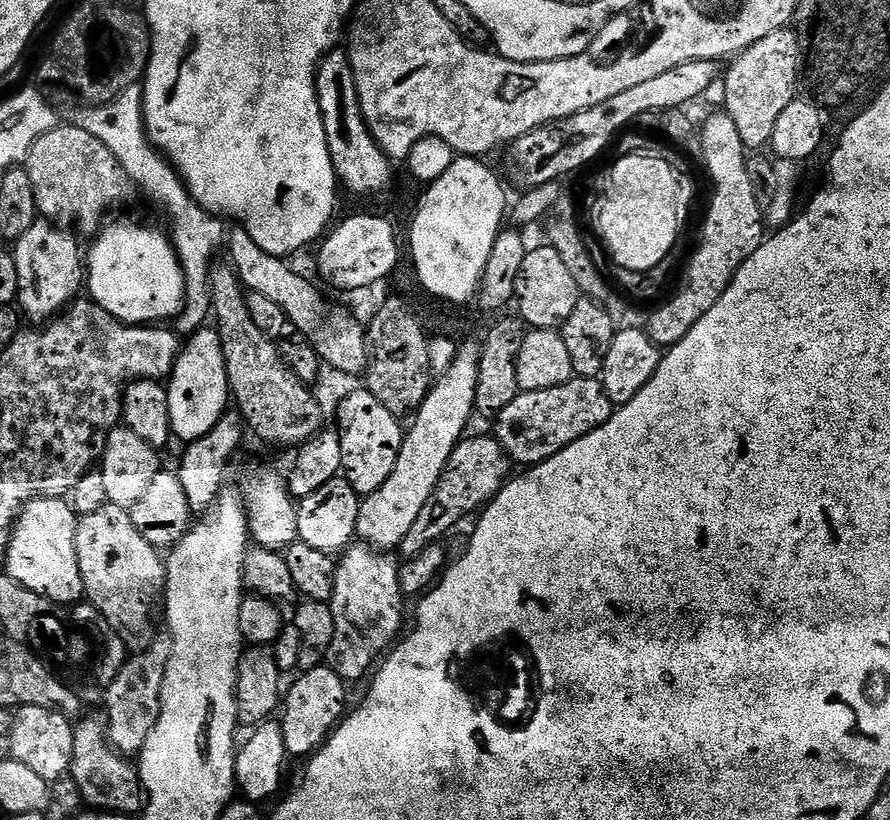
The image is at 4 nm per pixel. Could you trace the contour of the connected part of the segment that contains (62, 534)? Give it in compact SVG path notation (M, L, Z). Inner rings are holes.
M38 496L21 509L12 542L8 547L7 575L34 594L51 600L53 605L75 606L85 599L84 579L78 562L76 526L78 513L67 499L58 496Z

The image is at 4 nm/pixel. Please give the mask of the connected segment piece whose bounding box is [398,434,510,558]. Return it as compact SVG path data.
M495 435L471 436L461 440L450 454L448 465L434 494L430 494L426 506L422 506L417 520L414 521L414 526L410 526L406 538L402 538L398 549L401 557L417 556L422 550L426 550L426 546L443 541L445 539L443 536L459 520L466 519L471 512L479 513L485 505L491 502L509 479L510 457Z

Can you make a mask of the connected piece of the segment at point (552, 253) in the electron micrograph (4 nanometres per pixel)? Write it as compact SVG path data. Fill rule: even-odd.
M551 246L545 248L529 247L526 258L522 262L522 270L518 270L515 303L520 303L519 319L523 320L529 329L554 328L563 329L564 323L574 314L574 306L582 299L582 293L570 266Z

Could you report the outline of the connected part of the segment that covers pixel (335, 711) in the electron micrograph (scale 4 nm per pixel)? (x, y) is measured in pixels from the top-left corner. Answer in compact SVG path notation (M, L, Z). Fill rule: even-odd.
M321 666L318 668L309 668L299 673L301 676L292 684L292 689L287 692L282 700L282 712L284 708L284 718L282 725L284 727L285 750L289 757L304 756L308 758L319 749L320 745L327 741L328 737L336 731L338 725L345 719L344 703L348 700L349 685L331 666Z

